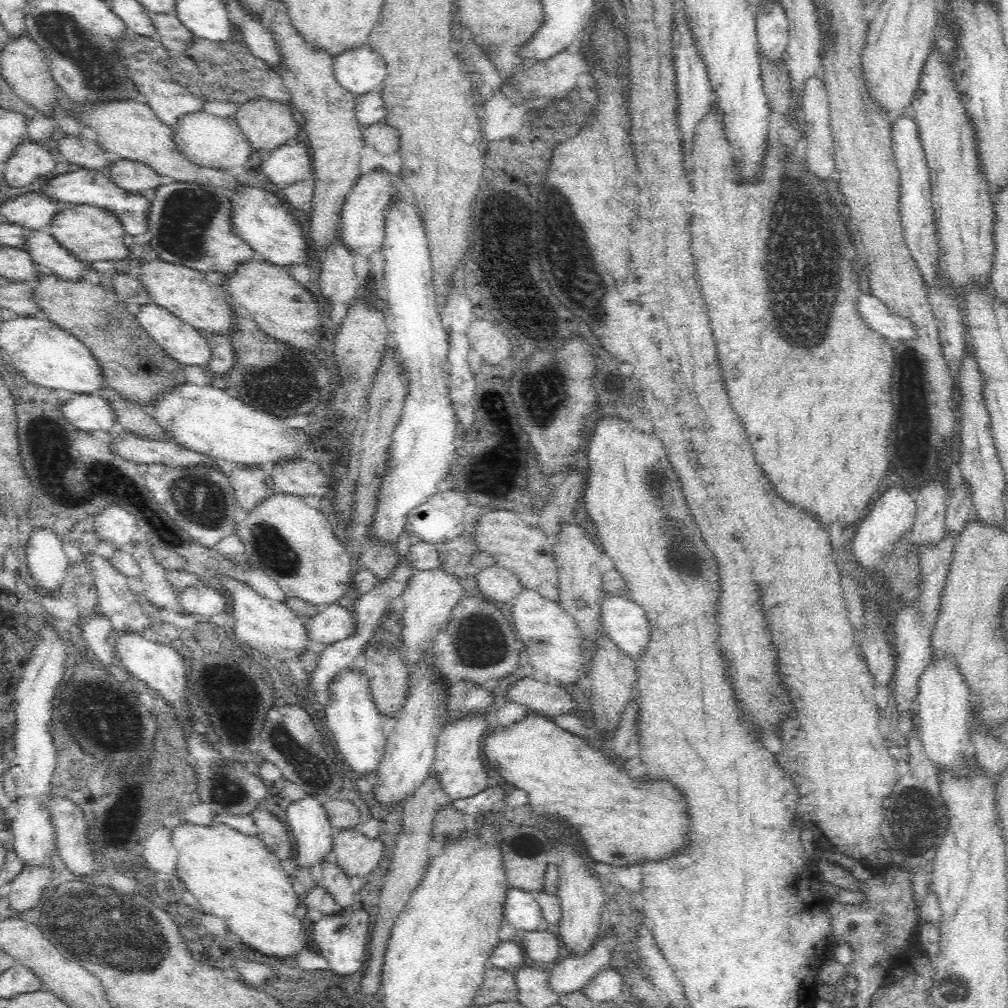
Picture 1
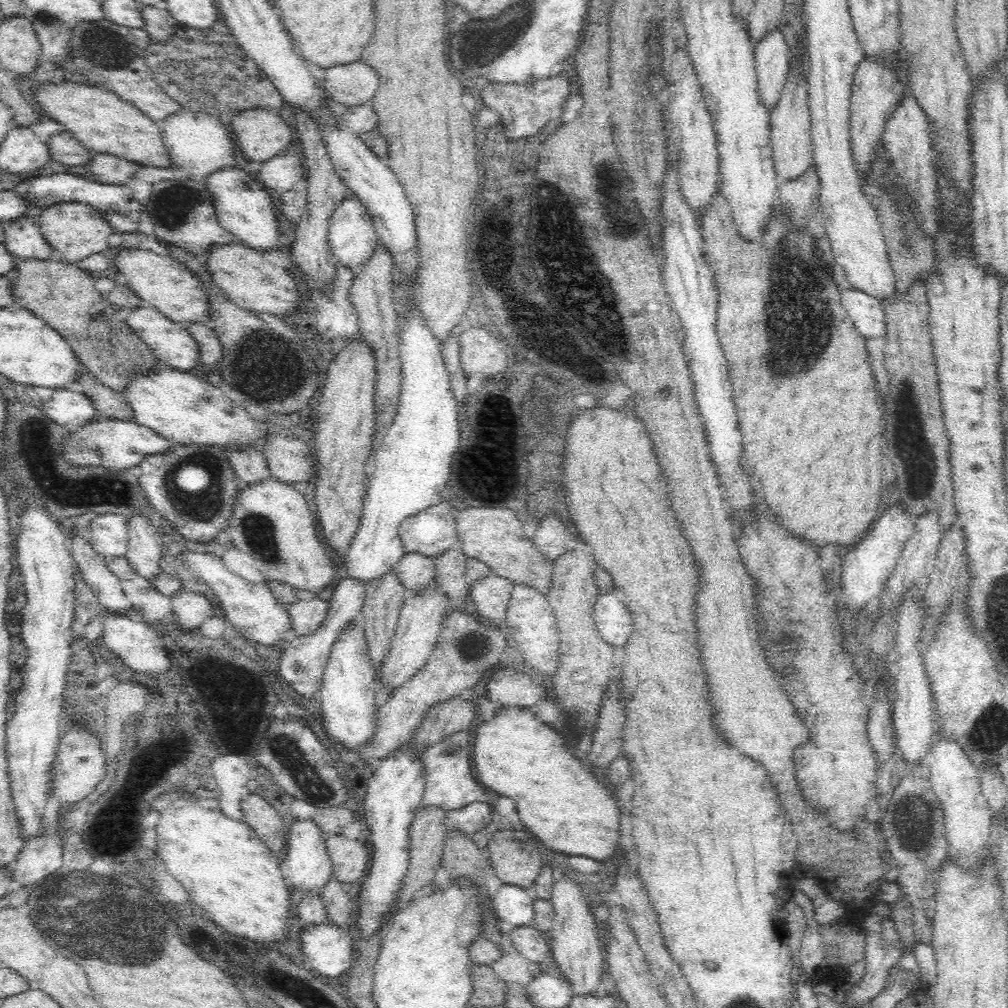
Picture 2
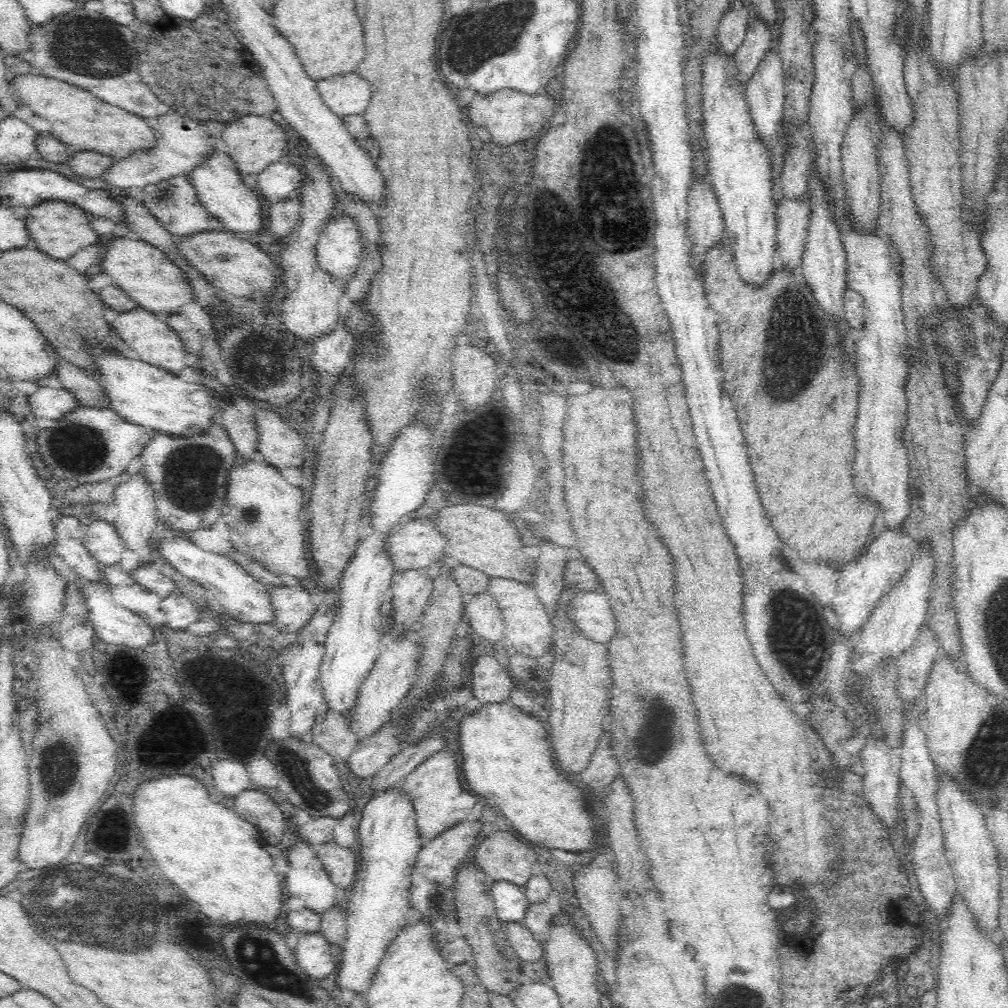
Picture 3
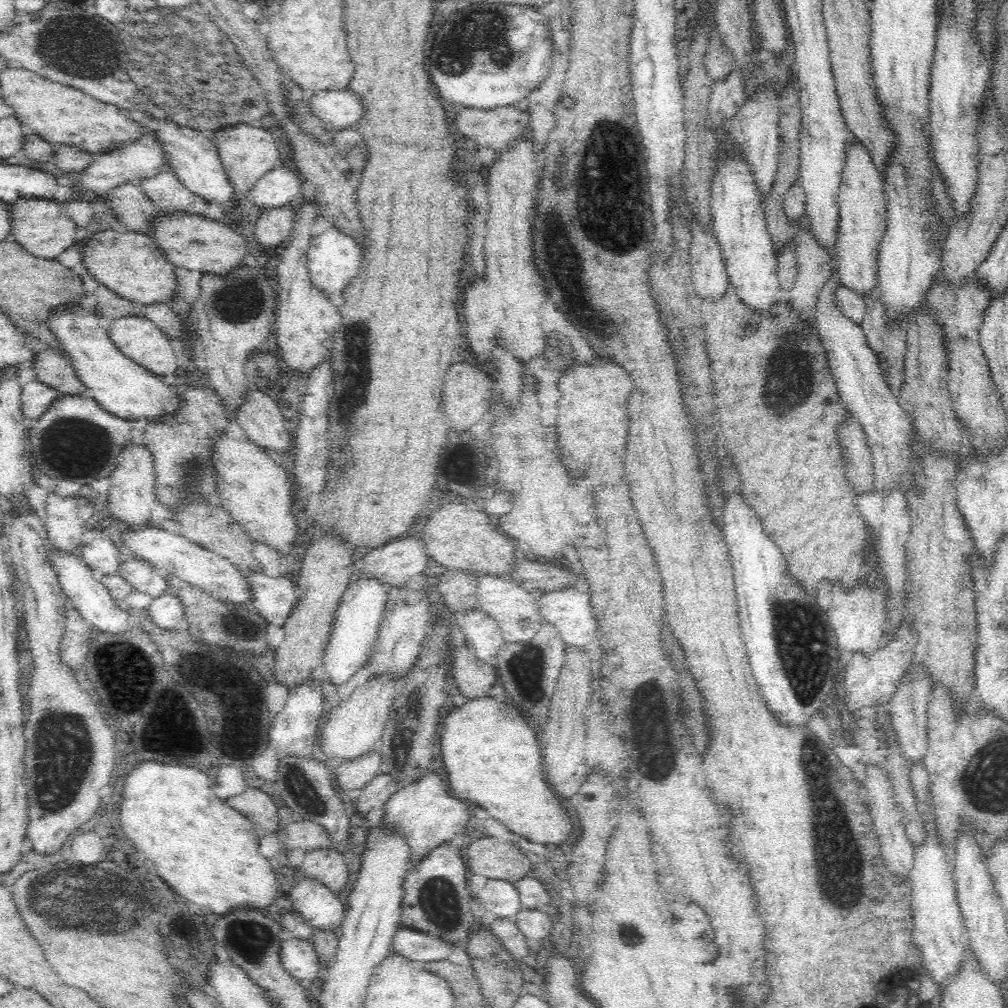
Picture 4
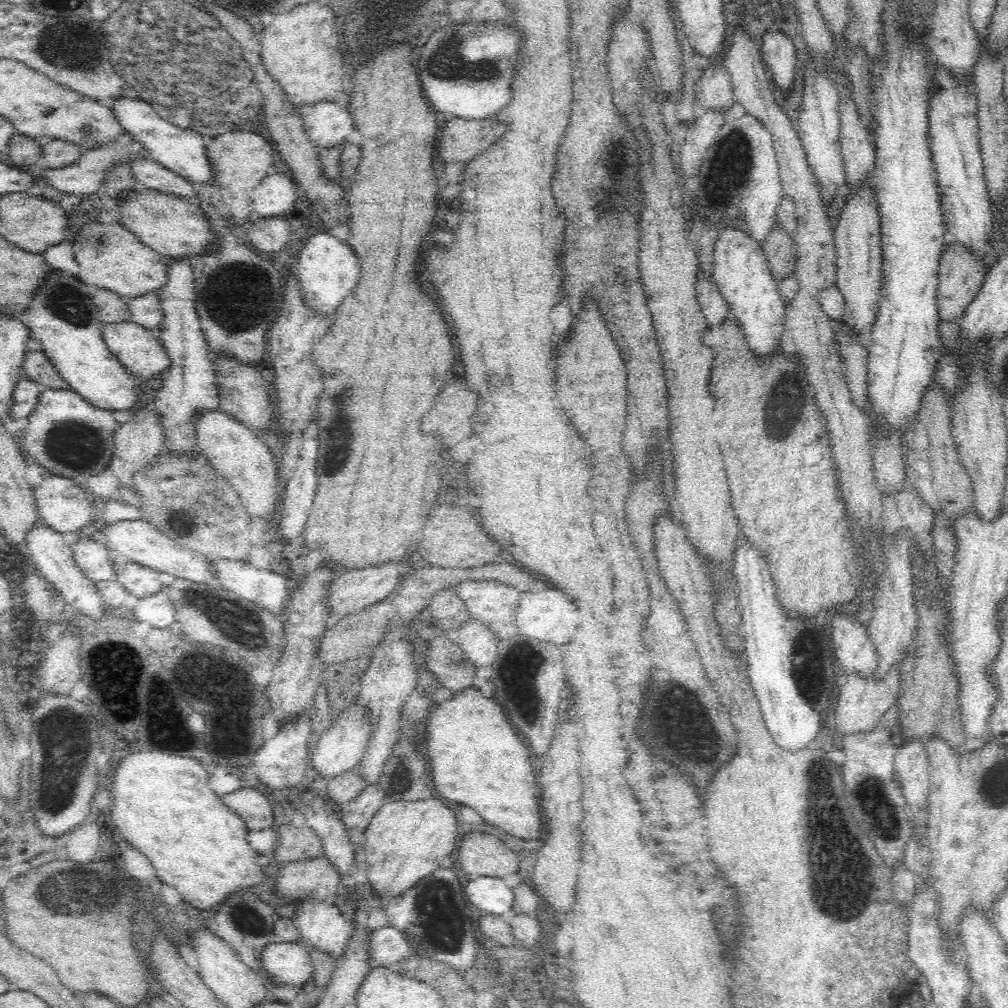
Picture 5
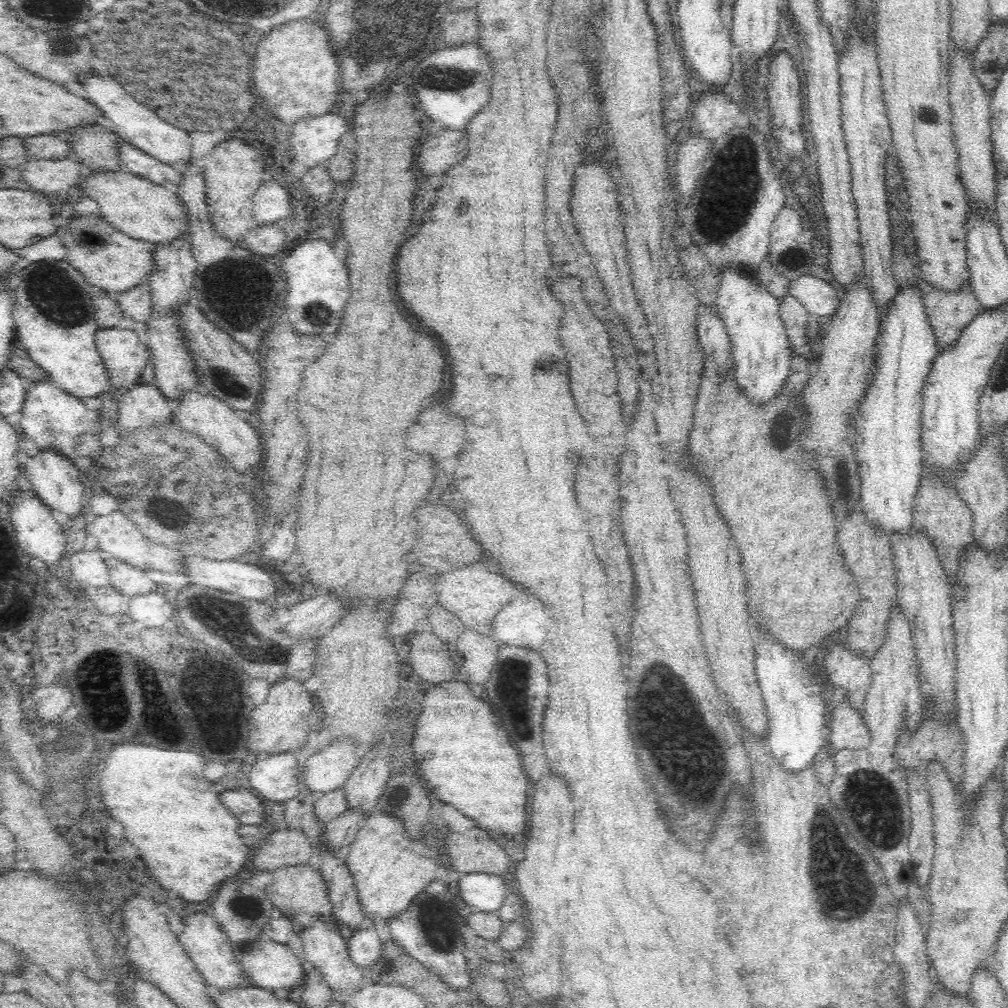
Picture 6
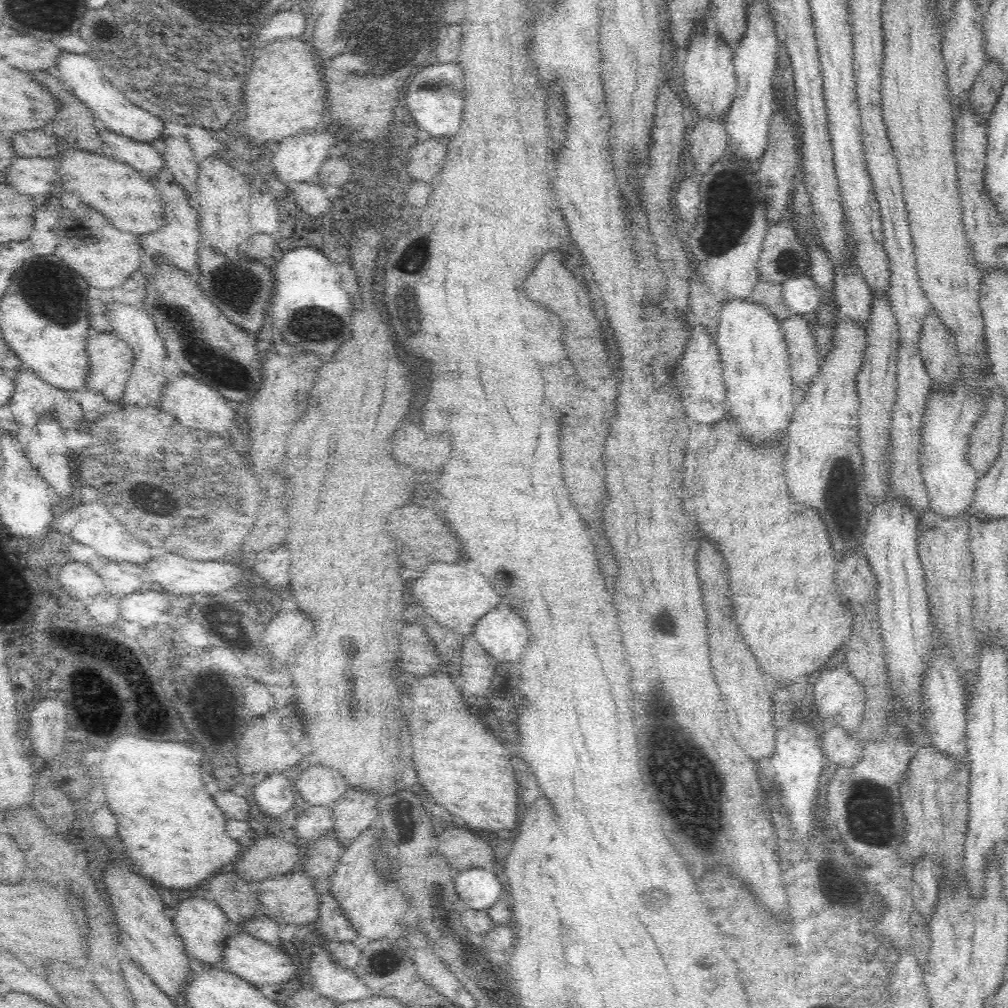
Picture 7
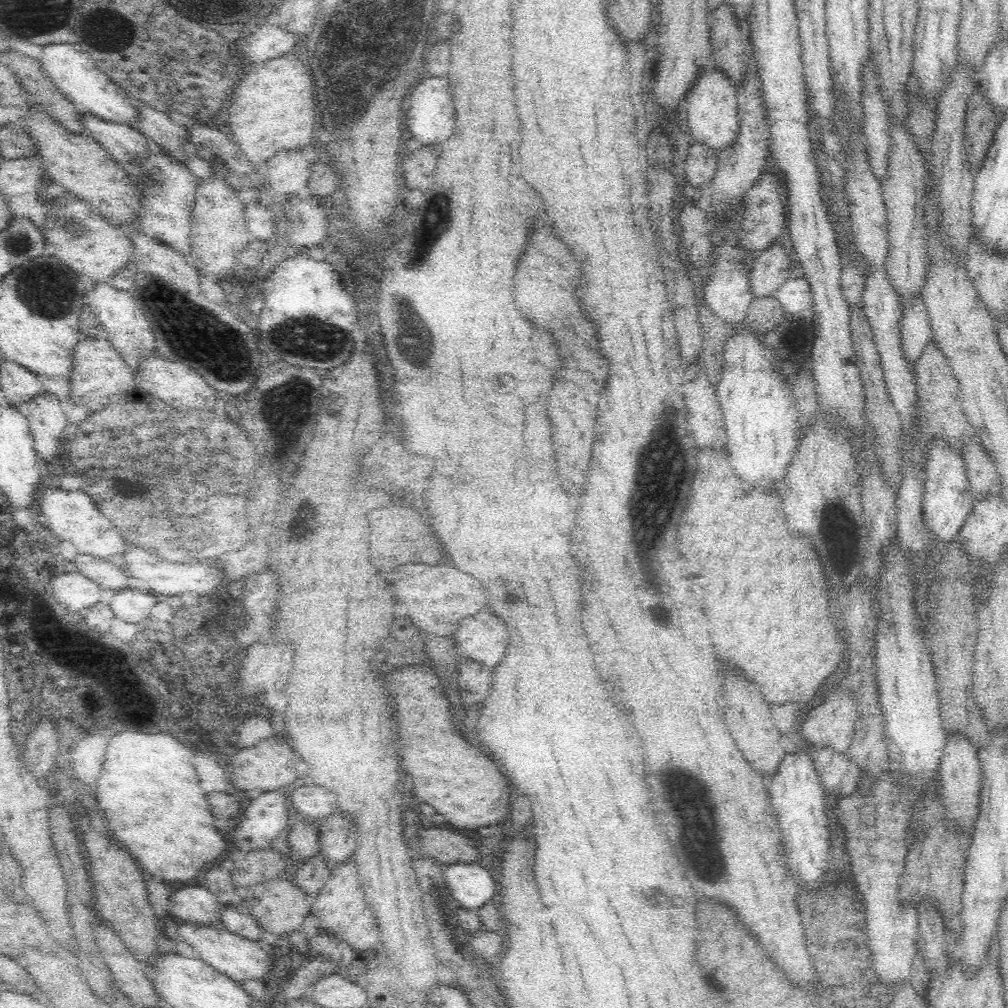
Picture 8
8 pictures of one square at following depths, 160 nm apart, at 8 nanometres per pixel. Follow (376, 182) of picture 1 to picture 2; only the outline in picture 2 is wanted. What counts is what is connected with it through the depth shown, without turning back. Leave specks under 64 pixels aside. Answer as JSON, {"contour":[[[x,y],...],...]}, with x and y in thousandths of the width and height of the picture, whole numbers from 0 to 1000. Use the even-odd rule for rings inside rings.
{"contour":[[[349,194],[343,195],[338,201],[328,213],[323,238],[333,262],[349,268],[352,264],[359,264],[367,256],[375,238],[368,215],[357,199]]]}

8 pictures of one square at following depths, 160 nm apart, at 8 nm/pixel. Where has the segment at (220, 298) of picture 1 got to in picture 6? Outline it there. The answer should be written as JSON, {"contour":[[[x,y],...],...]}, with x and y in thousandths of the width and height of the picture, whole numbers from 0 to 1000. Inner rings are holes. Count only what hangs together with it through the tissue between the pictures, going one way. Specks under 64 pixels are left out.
{"contour":[[[73,212],[66,224],[56,224],[54,232],[64,247],[63,258],[77,266],[89,285],[114,293],[148,279],[151,270],[152,242],[135,238],[107,223],[98,212],[78,214]]]}

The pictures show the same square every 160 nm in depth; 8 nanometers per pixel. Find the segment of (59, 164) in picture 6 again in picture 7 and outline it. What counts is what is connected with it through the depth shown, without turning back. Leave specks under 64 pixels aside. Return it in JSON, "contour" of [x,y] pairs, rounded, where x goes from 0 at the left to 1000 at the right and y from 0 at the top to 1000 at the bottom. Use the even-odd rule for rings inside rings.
{"contour":[[[17,156],[15,161],[12,161],[12,164],[2,171],[2,174],[6,177],[4,181],[6,185],[37,198],[55,189],[60,180],[57,171],[57,159],[49,157]]]}

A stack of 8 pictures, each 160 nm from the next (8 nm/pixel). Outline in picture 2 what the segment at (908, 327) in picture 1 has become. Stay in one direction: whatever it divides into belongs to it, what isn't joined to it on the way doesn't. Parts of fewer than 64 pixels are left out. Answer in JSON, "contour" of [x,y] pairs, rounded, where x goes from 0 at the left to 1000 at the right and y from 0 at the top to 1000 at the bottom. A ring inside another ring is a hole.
{"contour":[[[847,287],[834,288],[834,299],[841,315],[860,338],[877,335],[879,316],[873,299]]]}

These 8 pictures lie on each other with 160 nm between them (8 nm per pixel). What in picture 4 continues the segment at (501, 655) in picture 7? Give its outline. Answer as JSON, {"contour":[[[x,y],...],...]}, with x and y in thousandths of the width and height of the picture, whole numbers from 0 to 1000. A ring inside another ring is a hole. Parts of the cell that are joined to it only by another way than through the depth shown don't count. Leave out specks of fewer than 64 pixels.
{"contour":[[[569,583],[544,587],[532,595],[532,601],[536,615],[548,619],[562,641],[577,643],[591,633],[591,617],[583,589]]]}

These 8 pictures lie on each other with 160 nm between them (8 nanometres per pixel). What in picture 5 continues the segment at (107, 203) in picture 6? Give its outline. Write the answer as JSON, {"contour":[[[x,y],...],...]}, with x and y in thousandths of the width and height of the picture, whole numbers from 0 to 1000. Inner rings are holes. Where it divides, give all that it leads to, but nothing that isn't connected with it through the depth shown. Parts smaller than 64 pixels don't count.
{"contour":[[[135,185],[127,190],[121,190],[114,201],[121,213],[117,221],[135,233],[141,242],[147,243],[164,256],[194,254],[206,248],[212,238],[208,220],[189,196]]]}

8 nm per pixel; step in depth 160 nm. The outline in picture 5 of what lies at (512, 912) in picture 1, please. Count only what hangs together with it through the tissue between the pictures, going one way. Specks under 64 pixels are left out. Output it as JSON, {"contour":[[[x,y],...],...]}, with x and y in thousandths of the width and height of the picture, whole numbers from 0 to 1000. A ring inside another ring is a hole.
{"contour":[[[474,869],[459,877],[460,891],[476,903],[476,907],[505,909],[510,888],[499,871]]]}

